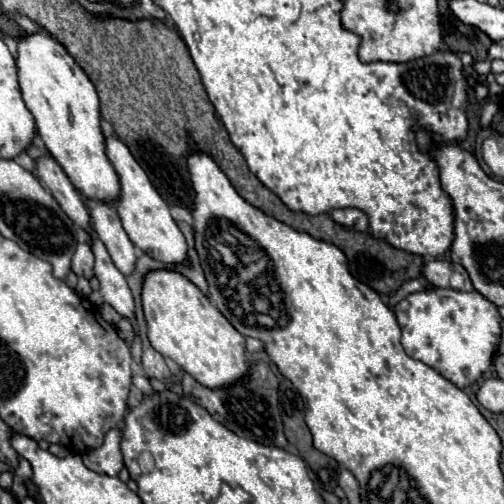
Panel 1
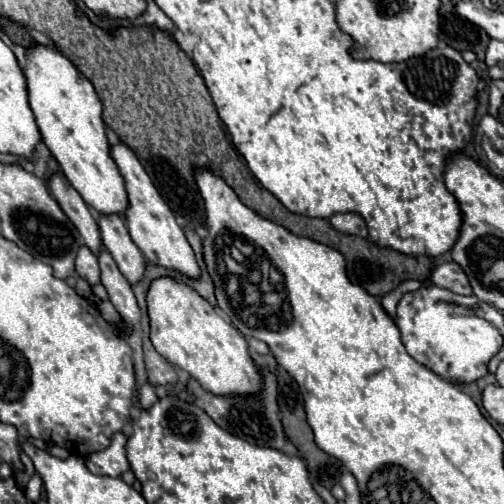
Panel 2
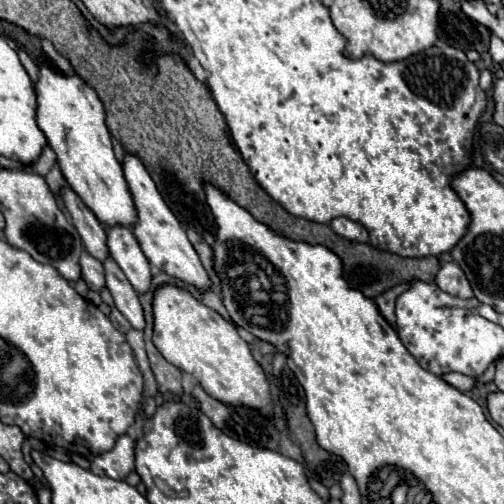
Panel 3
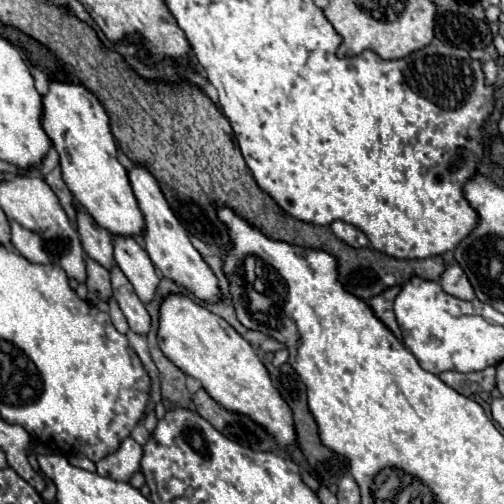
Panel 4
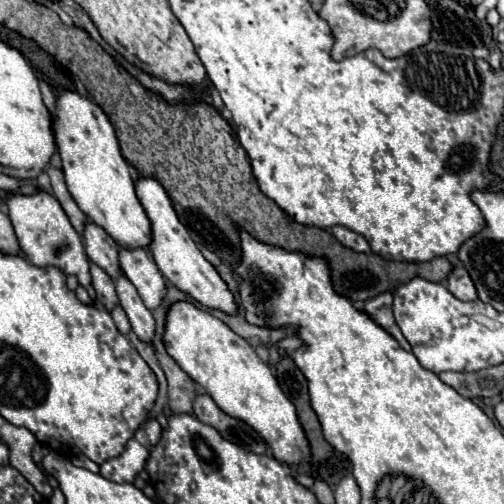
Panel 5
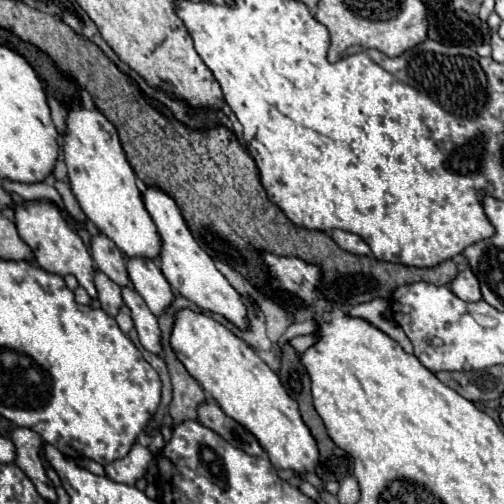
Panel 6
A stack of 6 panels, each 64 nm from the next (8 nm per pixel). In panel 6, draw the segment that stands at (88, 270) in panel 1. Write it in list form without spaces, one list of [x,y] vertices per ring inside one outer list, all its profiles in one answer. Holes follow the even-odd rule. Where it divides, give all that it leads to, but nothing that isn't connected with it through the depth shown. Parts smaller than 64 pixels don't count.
[[[96,272],[96,290],[98,290],[98,300],[102,304],[102,310],[108,314],[108,316],[116,316],[120,306],[124,304],[122,300],[122,288],[118,284],[114,284],[106,274],[102,272]]]

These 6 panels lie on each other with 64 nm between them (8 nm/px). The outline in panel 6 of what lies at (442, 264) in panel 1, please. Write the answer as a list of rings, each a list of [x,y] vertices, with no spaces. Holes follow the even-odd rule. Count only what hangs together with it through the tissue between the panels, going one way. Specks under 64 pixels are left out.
[[[464,270],[456,276],[456,280],[450,284],[452,292],[460,298],[460,300],[466,300],[466,302],[478,302],[482,300],[482,294],[480,294],[480,282],[478,278],[474,276],[472,270]]]

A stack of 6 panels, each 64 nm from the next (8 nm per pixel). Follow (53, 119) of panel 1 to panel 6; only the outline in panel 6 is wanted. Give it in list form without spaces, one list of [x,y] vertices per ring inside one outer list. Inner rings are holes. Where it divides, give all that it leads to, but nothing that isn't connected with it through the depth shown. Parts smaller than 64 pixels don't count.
[[[74,104],[68,110],[68,134],[64,136],[64,162],[74,196],[78,198],[86,218],[108,236],[126,258],[158,260],[162,240],[156,224],[148,216],[142,192],[136,186],[136,174],[126,160],[116,128],[100,110],[86,110]]]

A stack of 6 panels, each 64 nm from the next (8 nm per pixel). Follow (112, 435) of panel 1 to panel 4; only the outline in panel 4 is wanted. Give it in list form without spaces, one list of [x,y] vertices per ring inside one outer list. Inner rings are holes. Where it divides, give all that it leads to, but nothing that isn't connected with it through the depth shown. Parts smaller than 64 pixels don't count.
[[[126,438],[112,456],[106,456],[104,460],[96,462],[96,472],[112,480],[128,482],[132,474],[140,470],[142,454],[142,446],[132,438]]]

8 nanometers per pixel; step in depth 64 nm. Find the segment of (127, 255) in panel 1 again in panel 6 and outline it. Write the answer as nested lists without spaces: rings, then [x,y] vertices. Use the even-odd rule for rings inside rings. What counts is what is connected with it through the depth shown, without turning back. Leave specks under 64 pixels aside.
[[[130,258],[128,260],[128,276],[136,288],[136,292],[144,298],[150,312],[154,316],[162,316],[166,308],[174,300],[174,292],[164,278],[160,266],[152,260]]]

